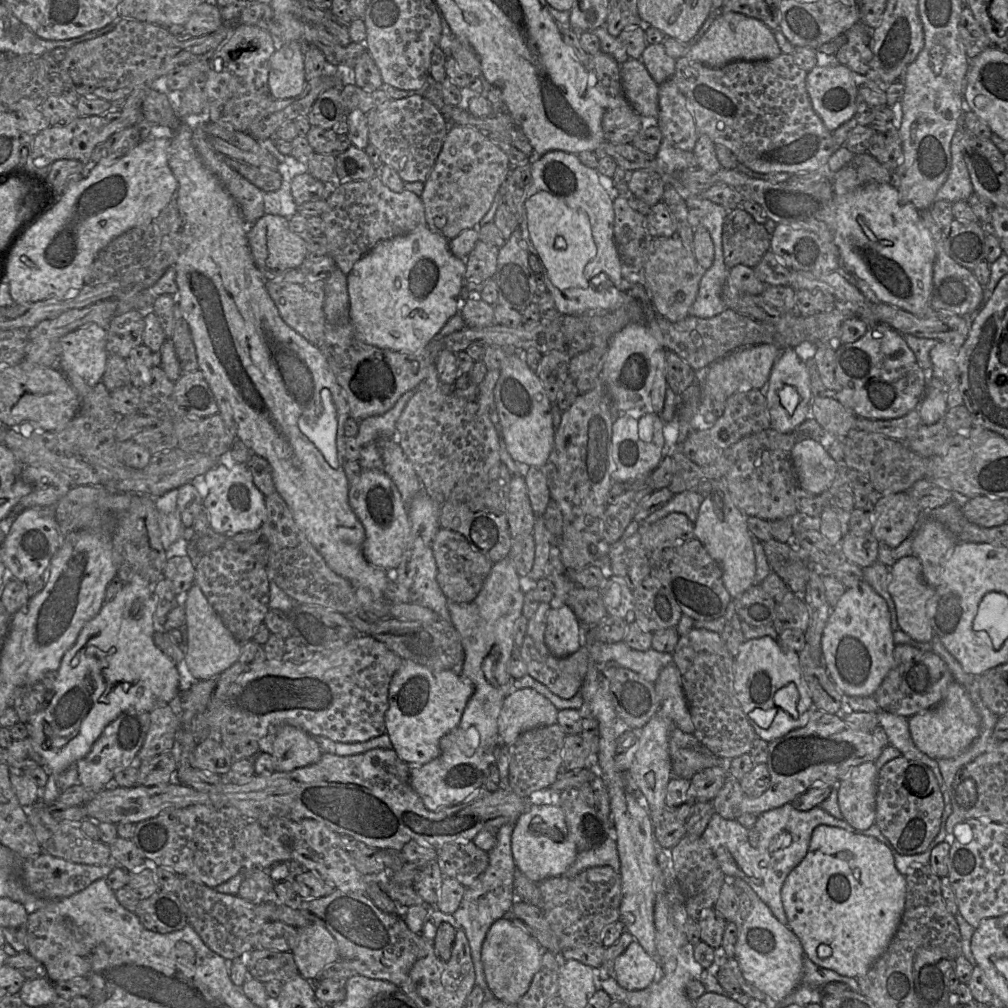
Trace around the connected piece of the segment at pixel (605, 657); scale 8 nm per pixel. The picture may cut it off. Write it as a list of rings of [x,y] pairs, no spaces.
[[[582,625],[582,646],[588,649],[591,661],[597,664],[615,661],[619,667],[630,669],[654,684],[661,670],[673,662],[673,653],[659,652],[652,648],[638,651],[623,641],[603,643],[593,639],[589,629],[589,626]]]

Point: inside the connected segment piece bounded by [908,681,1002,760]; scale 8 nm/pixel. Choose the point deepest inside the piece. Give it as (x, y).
(946, 730)

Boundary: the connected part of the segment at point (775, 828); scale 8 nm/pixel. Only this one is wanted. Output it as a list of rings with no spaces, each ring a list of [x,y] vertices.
[[[787,803],[787,804],[785,804],[781,807],[774,808],[772,810],[768,810],[766,812],[763,812],[763,813],[759,814],[754,827],[751,828],[751,829],[747,829],[746,827],[741,825],[737,820],[725,819],[725,818],[723,818],[722,816],[720,816],[719,814],[717,814],[715,812],[712,815],[712,817],[711,817],[706,829],[702,833],[701,837],[709,845],[709,847],[713,851],[719,865],[721,867],[721,870],[723,871],[723,873],[725,875],[727,875],[727,877],[739,877],[742,880],[744,880],[756,892],[756,894],[759,896],[759,898],[769,907],[769,909],[771,910],[773,915],[776,917],[776,919],[780,923],[782,923],[783,925],[788,926],[788,920],[787,920],[787,917],[786,917],[786,914],[785,914],[785,911],[784,911],[784,907],[783,907],[783,904],[782,904],[782,900],[781,900],[782,885],[783,885],[787,875],[801,862],[801,860],[807,854],[808,849],[809,849],[811,836],[812,836],[812,832],[815,829],[815,827],[817,827],[819,825],[823,825],[823,824],[843,828],[843,829],[845,829],[845,830],[847,830],[851,833],[859,833],[859,834],[867,835],[866,833],[860,833],[860,831],[862,831],[862,830],[859,830],[859,829],[856,829],[856,828],[852,827],[849,823],[847,823],[845,821],[845,819],[838,819],[838,818],[835,818],[834,816],[830,815],[825,810],[823,810],[820,806],[813,807],[812,809],[807,810],[807,811],[800,811],[800,810],[795,809],[791,805],[791,803]]]

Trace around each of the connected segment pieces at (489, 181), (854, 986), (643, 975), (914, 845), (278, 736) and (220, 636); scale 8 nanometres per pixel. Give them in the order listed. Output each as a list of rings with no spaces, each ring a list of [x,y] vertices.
[[[468,126],[452,127],[421,195],[429,230],[451,240],[464,230],[477,229],[491,208],[509,165],[506,153],[487,135]]]
[[[804,954],[800,983],[782,1000],[780,1006],[798,1004],[804,1007],[808,1004],[820,1004],[823,998],[822,988],[830,982],[842,982],[847,984],[852,991],[860,992],[857,978],[843,976],[833,970],[818,966]]]
[[[636,940],[615,959],[613,965],[614,979],[629,991],[648,987],[654,982],[657,972],[657,960],[654,960]]]
[[[900,755],[879,769],[875,823],[898,853],[924,852],[940,830],[943,811],[940,785],[932,769],[924,763]]]
[[[290,725],[282,726],[273,733],[270,749],[278,771],[292,771],[311,765],[322,755],[312,735]]]
[[[194,584],[184,596],[185,624],[188,644],[185,662],[195,680],[209,680],[217,677],[238,661],[242,644],[230,633],[217,615],[201,588]]]

